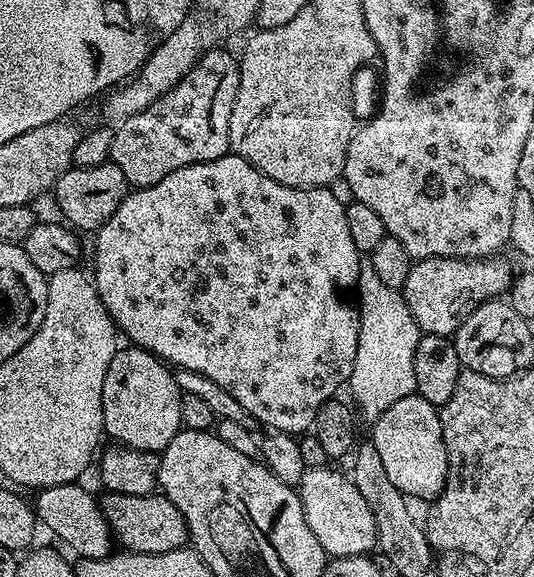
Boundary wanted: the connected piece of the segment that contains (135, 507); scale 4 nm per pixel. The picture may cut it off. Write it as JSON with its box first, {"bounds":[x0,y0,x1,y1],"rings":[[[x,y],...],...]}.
{"bounds":[100,492,189,556],"rings":[[[108,492],[100,500],[100,509],[112,530],[115,543],[129,552],[141,552],[157,556],[170,550],[178,550],[189,543],[188,527],[182,518],[182,510],[174,506],[163,494],[118,494]]]}

